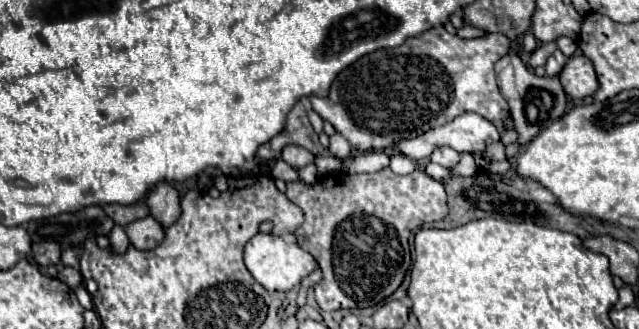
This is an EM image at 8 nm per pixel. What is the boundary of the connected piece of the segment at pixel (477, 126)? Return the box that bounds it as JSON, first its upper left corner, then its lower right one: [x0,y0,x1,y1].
[396,113,500,161]

